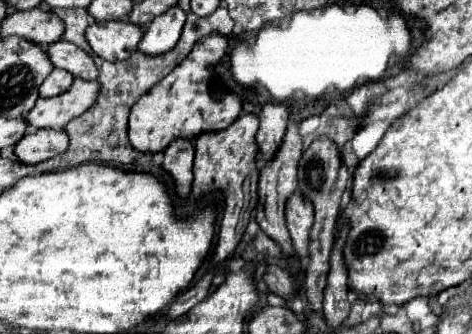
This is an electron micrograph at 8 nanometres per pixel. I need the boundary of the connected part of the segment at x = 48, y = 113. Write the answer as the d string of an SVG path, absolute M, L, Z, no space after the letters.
M75 78L69 92L55 98L39 98L35 108L25 116L33 128L63 130L71 120L85 114L99 96L99 82Z

